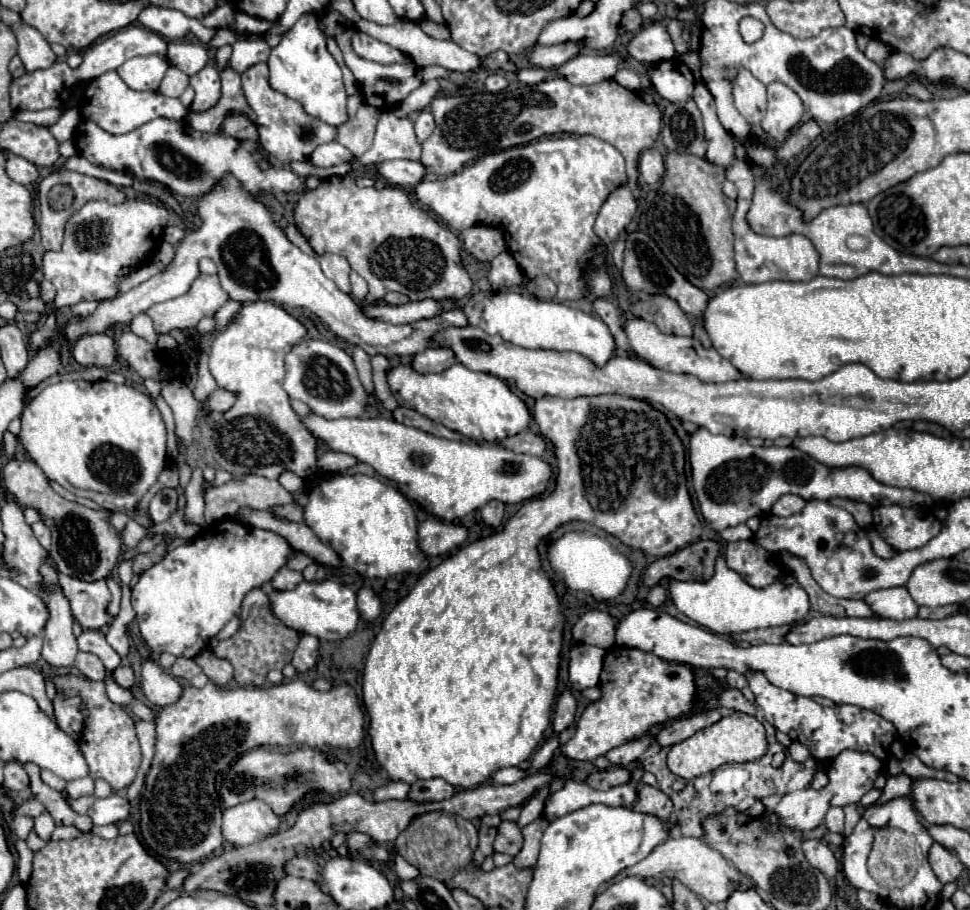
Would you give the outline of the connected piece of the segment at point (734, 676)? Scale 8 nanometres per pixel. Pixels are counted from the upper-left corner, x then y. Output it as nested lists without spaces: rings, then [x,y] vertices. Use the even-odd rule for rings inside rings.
[[[729,671],[729,673],[727,673],[727,683],[729,683],[729,687],[735,687],[735,689],[743,691],[743,695],[745,695],[747,699],[753,699],[753,693],[751,693],[751,689],[749,689],[749,685],[747,685],[745,675],[741,675],[741,673],[737,673],[737,671]]]

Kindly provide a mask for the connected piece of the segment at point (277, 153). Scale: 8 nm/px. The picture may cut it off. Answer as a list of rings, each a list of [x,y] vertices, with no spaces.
[[[257,63],[249,71],[241,75],[243,91],[257,115],[257,129],[259,129],[259,141],[261,145],[271,153],[271,157],[279,159],[281,163],[289,161],[307,161],[309,155],[323,143],[329,143],[337,137],[337,127],[327,125],[325,121],[311,117],[303,105],[295,99],[285,97],[283,93],[275,91],[269,85],[269,67],[267,63]]]

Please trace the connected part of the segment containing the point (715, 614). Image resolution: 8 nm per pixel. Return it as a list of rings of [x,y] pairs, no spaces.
[[[723,557],[717,559],[715,573],[709,581],[669,583],[669,595],[683,615],[719,635],[733,635],[759,627],[787,625],[809,617],[809,597],[793,575],[787,573],[787,577],[773,581],[769,587],[755,589],[747,585],[739,573],[731,571],[725,565]]]

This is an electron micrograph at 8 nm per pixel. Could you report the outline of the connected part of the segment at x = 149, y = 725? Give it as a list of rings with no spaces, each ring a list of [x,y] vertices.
[[[139,721],[135,725],[137,729],[137,737],[139,737],[139,743],[141,743],[141,751],[143,751],[143,763],[141,763],[141,769],[139,773],[147,773],[149,767],[151,767],[151,761],[153,761],[153,755],[155,755],[155,721]]]

